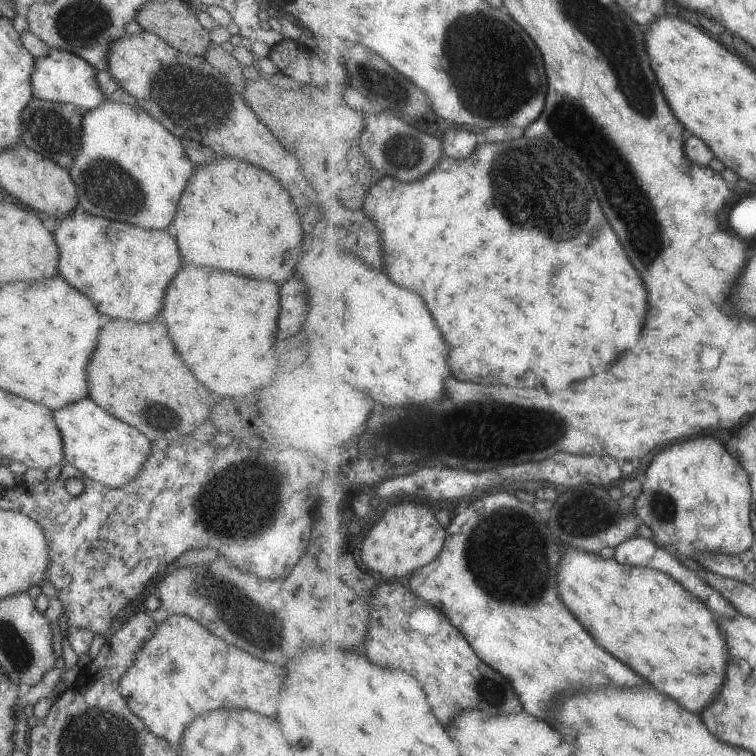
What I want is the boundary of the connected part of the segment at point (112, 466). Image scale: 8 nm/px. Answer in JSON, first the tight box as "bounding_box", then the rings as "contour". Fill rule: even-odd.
{"bounding_box":[52,397,151,488],"contour":[[[90,397],[52,411],[63,440],[66,462],[97,483],[120,488],[135,479],[151,451],[151,440],[130,424],[108,414]]]}

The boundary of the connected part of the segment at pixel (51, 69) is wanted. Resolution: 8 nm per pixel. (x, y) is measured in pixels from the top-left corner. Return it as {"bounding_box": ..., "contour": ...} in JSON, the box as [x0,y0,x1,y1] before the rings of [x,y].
{"bounding_box":[31,47,106,111],"contour":[[[49,47],[46,57],[36,57],[35,67],[31,72],[33,96],[45,101],[68,103],[86,111],[103,105],[106,98],[96,82],[95,68],[76,53]]]}

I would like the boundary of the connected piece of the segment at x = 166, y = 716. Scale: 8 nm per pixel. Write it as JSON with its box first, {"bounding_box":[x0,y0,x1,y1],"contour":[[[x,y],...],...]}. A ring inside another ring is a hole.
{"bounding_box":[119,615,284,746],"contour":[[[168,615],[166,620],[157,624],[157,629],[154,631],[152,638],[143,642],[139,651],[135,652],[132,664],[128,667],[128,670],[124,672],[123,676],[120,677],[119,691],[126,699],[126,702],[132,709],[132,712],[143,720],[143,723],[150,731],[158,736],[161,736],[162,739],[166,739],[173,746],[178,746],[178,742],[180,742],[180,738],[182,738],[184,728],[186,728],[186,726],[188,726],[188,724],[190,724],[196,716],[200,716],[200,714],[204,714],[204,712],[210,712],[210,710],[218,710],[218,708],[222,708],[222,706],[226,706],[226,708],[248,708],[248,710],[252,710],[252,712],[258,712],[258,714],[260,714],[260,704],[264,702],[266,710],[272,710],[272,716],[274,716],[274,714],[276,714],[276,702],[278,702],[278,698],[276,698],[276,696],[278,696],[278,692],[280,692],[280,688],[282,688],[282,682],[284,682],[284,670],[282,670],[280,666],[266,664],[266,662],[262,662],[262,660],[258,660],[258,658],[250,656],[250,654],[248,654],[248,652],[244,652],[244,650],[240,650],[238,647],[234,648],[234,645],[228,644],[219,636],[212,634],[206,627],[203,627],[197,622],[197,620],[194,620],[189,616]],[[266,690],[270,692],[270,698],[260,700],[260,694],[262,694],[262,692],[264,692],[264,696],[268,696],[268,694],[266,694]]]}

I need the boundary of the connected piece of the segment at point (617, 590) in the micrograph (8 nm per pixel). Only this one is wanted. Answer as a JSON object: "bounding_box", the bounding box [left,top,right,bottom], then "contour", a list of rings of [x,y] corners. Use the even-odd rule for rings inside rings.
{"bounding_box":[559,549,730,712],"contour":[[[576,549],[564,554],[559,588],[565,603],[605,649],[626,660],[662,692],[680,700],[688,710],[702,712],[720,696],[730,660],[730,650],[720,630],[721,622],[708,604],[675,576],[652,567],[625,565],[616,558],[608,560],[599,553]]]}

